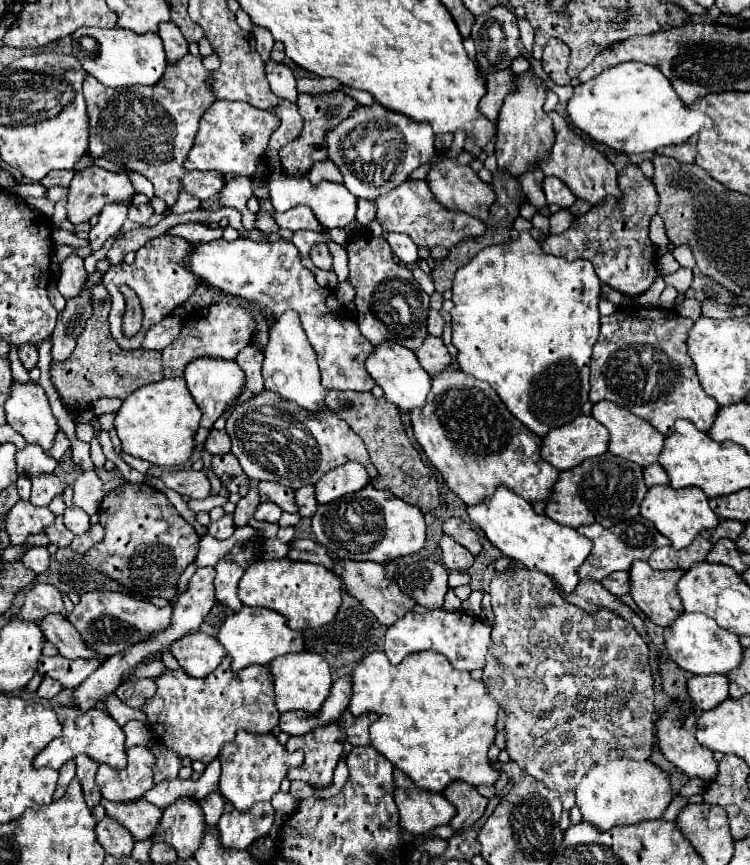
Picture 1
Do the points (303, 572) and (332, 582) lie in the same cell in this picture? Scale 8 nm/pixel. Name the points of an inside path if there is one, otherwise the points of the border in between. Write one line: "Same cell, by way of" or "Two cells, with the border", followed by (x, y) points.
Same cell, by way of (314, 581)

